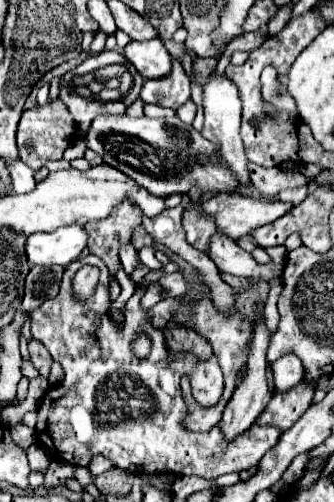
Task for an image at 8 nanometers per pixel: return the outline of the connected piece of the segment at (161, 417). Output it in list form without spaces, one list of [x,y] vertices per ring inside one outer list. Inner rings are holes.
[[[86,255],[64,269],[60,293],[30,313],[32,337],[44,343],[54,361],[64,369],[62,383],[50,387],[40,403],[36,423],[38,441],[54,457],[70,465],[86,467],[90,459],[100,453],[110,459],[114,467],[134,475],[170,471],[176,475],[216,479],[224,473],[258,465],[264,453],[278,443],[280,429],[254,425],[236,439],[226,439],[220,423],[204,433],[186,431],[186,427],[182,427],[182,419],[186,419],[186,401],[180,393],[180,377],[186,367],[190,369],[190,361],[196,361],[196,357],[184,353],[180,359],[170,361],[170,351],[166,351],[166,343],[162,343],[162,329],[152,325],[150,313],[140,303],[146,293],[144,281],[138,283],[136,293],[124,305],[124,321],[116,323],[110,313],[112,301],[108,283],[110,275],[104,261]],[[86,263],[100,269],[100,281],[94,297],[86,303],[78,303],[72,295],[70,281]],[[138,331],[146,331],[152,337],[152,351],[146,359],[138,359],[130,351],[130,341]]]

